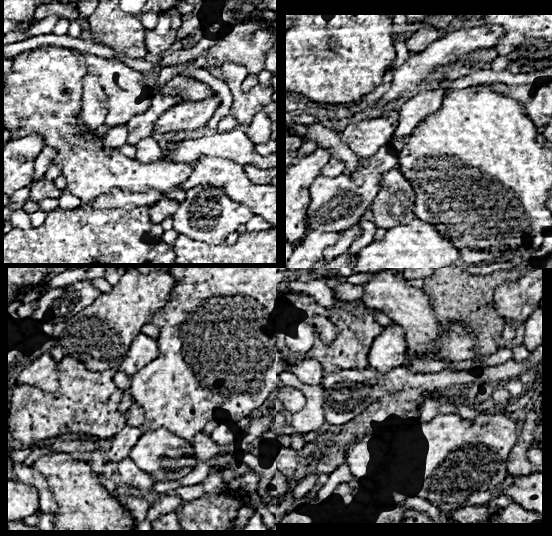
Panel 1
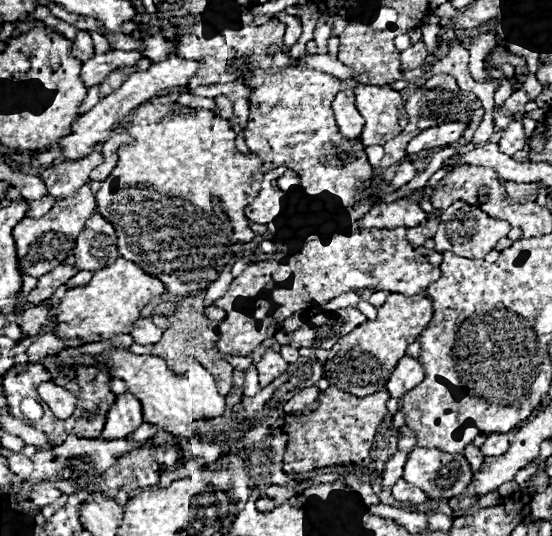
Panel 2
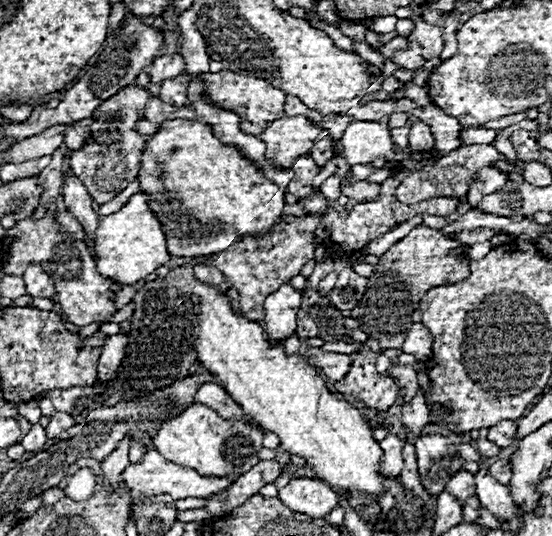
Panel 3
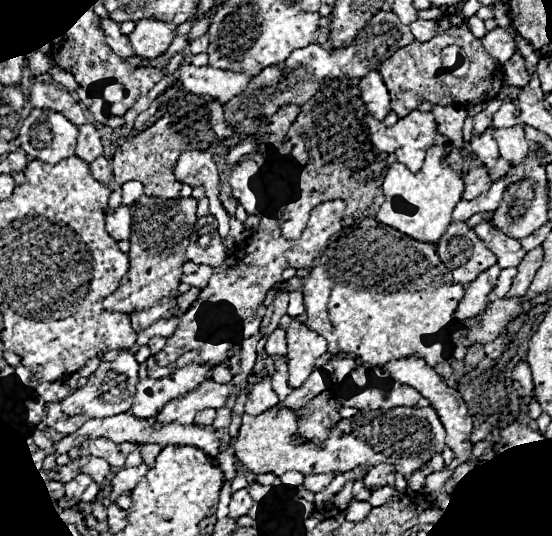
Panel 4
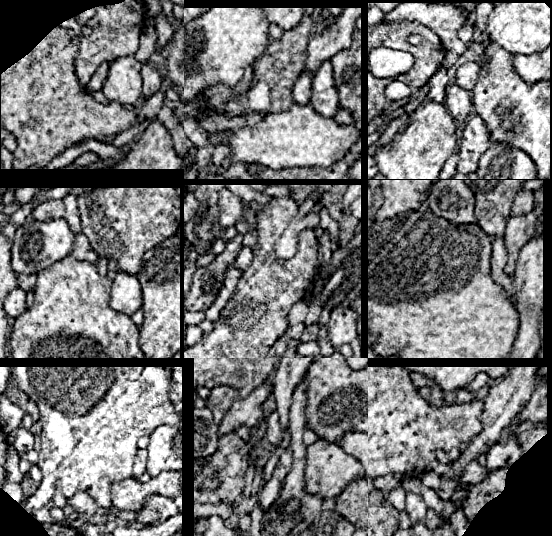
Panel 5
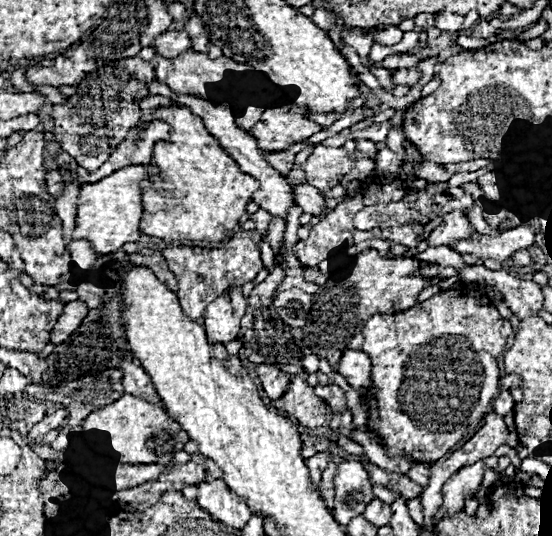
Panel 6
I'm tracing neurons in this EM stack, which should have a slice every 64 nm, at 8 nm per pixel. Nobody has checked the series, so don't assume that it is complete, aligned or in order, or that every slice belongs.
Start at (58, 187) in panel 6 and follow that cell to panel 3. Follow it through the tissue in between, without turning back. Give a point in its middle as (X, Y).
(67, 224)

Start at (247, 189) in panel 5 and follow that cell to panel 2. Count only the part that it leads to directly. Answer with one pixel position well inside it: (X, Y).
(252, 387)

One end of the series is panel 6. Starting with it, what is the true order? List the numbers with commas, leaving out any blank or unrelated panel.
6, 3, 4, 1, 2, 5

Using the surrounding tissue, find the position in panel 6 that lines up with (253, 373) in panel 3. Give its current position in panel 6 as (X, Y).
(186, 375)

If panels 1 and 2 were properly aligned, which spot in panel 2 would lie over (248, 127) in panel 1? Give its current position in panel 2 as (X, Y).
(504, 138)

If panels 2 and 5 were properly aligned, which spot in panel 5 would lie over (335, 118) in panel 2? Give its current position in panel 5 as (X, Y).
(363, 436)

